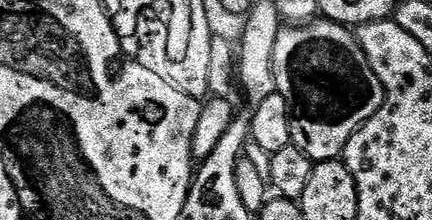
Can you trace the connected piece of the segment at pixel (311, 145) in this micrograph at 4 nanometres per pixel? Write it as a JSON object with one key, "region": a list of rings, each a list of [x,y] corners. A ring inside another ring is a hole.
{"region":[[[316,17],[303,25],[281,26],[274,44],[272,67],[273,76],[276,78],[276,90],[282,97],[286,97],[288,108],[292,110],[292,146],[298,148],[302,153],[306,153],[306,157],[310,157],[313,164],[340,159],[350,137],[354,137],[357,129],[366,121],[370,121],[370,117],[374,117],[374,113],[378,113],[378,109],[384,104],[384,86],[382,81],[378,81],[378,73],[374,73],[374,69],[370,69],[370,61],[363,49],[360,48],[360,42],[356,40],[355,34],[345,24],[333,23],[331,19]]]}

